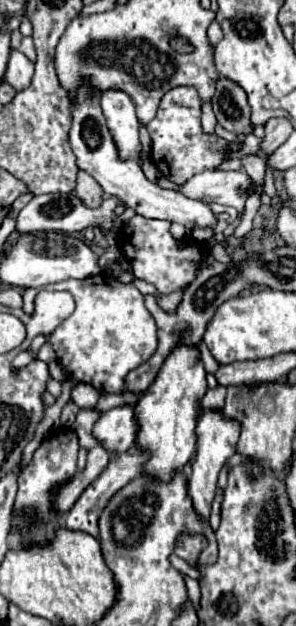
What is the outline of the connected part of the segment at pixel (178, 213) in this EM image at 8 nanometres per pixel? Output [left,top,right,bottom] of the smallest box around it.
[70,86,218,230]

